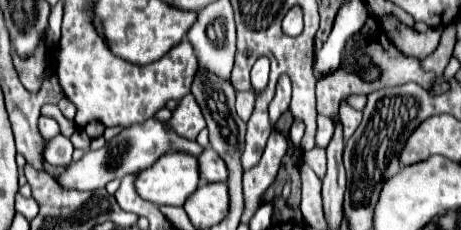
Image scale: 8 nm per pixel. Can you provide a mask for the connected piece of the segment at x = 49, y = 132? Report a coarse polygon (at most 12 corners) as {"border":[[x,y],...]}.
{"border":[[40,116],[38,126],[44,138],[60,134],[58,122]]}

